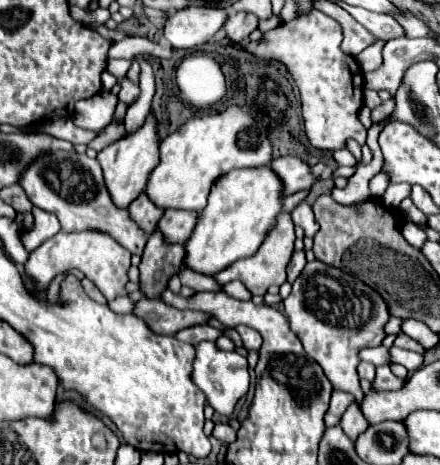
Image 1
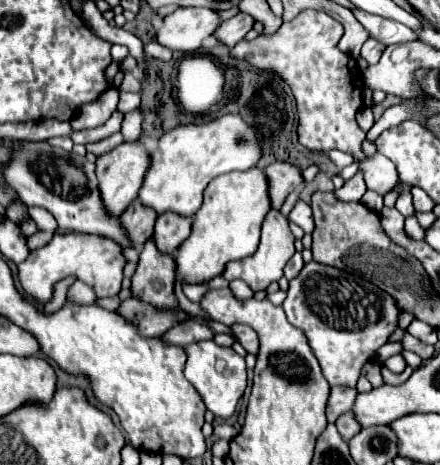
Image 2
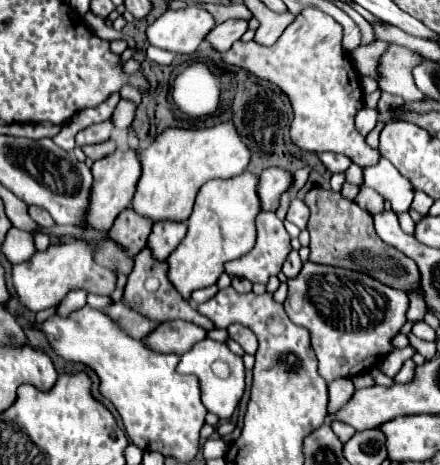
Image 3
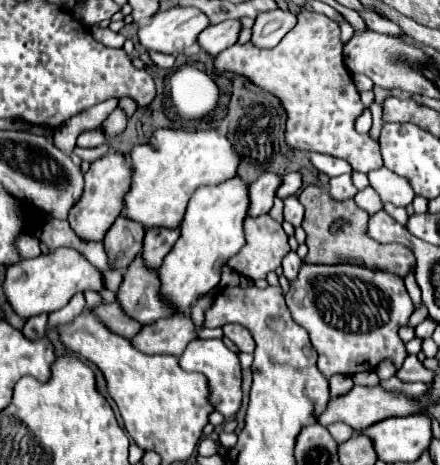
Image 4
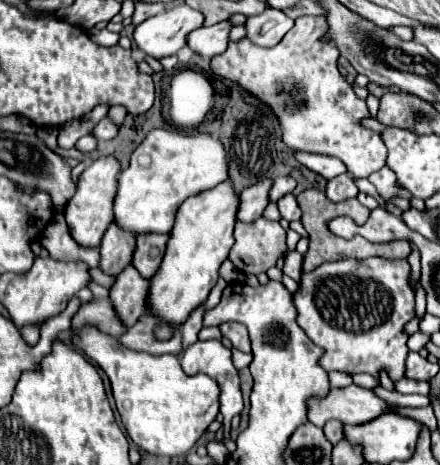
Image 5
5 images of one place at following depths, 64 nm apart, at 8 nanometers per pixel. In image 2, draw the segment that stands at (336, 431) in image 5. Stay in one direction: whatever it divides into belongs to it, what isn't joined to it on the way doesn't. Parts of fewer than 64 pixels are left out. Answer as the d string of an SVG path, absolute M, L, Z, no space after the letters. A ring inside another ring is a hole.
M348 412L342 414L334 424L336 424L338 432L344 436L344 440L350 440L354 434L360 432L360 424L356 424L356 420Z

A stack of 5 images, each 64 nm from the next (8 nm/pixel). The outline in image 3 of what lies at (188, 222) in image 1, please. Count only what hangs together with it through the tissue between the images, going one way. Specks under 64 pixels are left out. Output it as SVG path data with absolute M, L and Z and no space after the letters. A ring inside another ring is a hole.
M156 222L148 236L148 248L152 248L152 256L156 256L156 260L166 260L184 236L184 222Z

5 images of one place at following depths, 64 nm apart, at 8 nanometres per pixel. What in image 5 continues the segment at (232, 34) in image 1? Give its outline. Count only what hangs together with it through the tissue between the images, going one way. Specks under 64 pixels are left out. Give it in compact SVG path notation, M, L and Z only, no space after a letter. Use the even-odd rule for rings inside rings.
M218 22L208 28L198 28L188 34L188 48L200 54L202 58L212 58L226 50L228 46L230 22Z

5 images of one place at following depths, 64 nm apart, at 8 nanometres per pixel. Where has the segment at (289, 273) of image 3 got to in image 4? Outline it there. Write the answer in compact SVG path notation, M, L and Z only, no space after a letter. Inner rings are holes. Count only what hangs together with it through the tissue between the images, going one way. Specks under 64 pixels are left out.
M288 252L288 254L286 254L286 258L282 260L284 276L286 276L288 280L294 280L294 278L298 276L298 270L300 270L300 266L302 266L302 260L300 260L300 256L298 256L296 252Z

